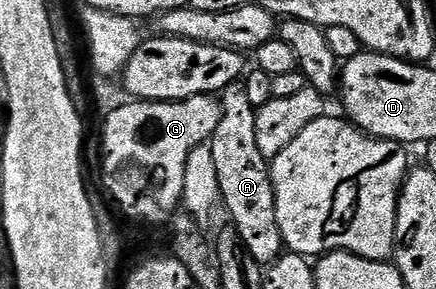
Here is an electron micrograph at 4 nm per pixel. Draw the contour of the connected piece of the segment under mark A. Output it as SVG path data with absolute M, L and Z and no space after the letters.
M235 82L220 92L221 120L215 129L211 146L215 173L221 190L219 199L233 218L232 226L240 235L246 250L260 265L272 265L286 250L277 220L277 198L273 188L273 172L270 160L259 153L259 141L255 141L255 117L257 112L247 101L247 93L240 82Z

